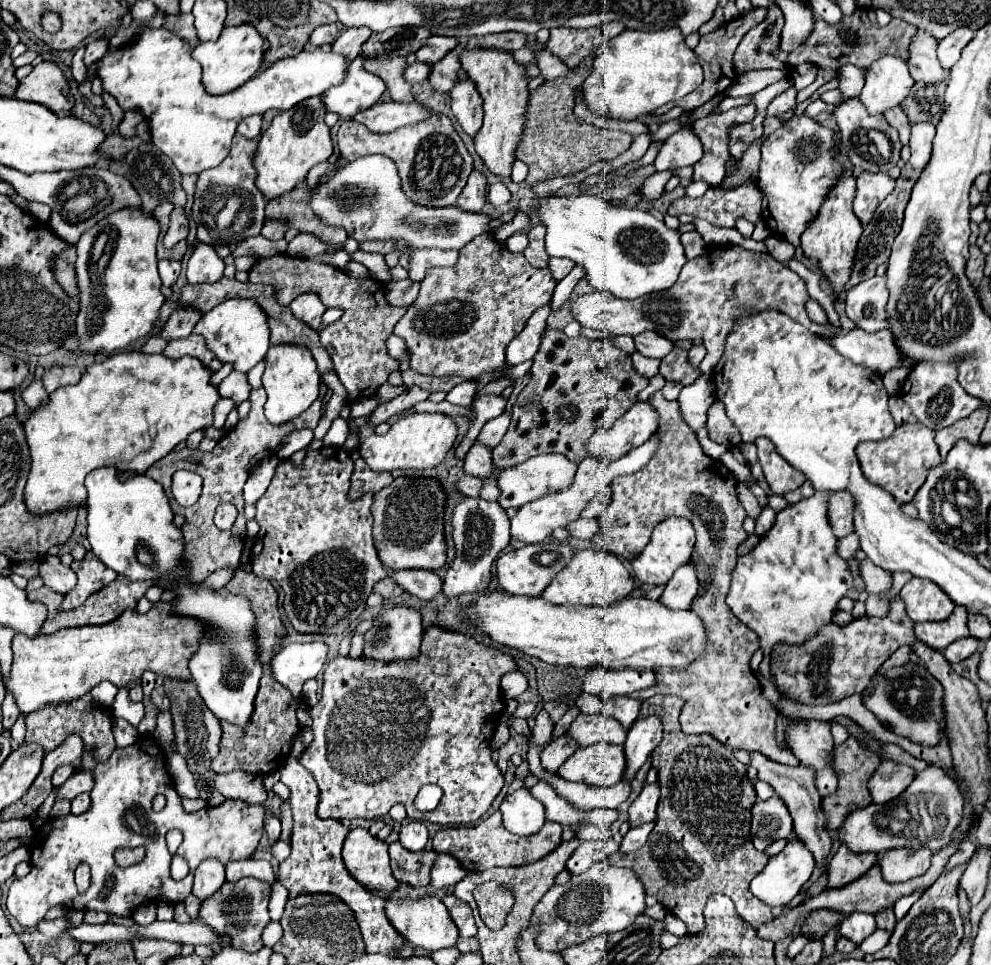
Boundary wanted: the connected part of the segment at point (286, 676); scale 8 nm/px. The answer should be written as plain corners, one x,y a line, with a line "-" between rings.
324,641
288,643
272,659
272,675
276,681
290,687
290,691
300,695
302,685
308,679
314,679
326,665
326,655
328,645

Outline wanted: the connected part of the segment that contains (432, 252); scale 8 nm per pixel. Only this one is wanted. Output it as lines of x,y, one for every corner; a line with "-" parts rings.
412,249
412,263
410,263
410,279
422,281
432,267
454,267
458,259
456,251
442,251
442,249

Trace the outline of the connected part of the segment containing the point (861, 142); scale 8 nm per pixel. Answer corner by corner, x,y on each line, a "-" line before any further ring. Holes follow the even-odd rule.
846,99
836,111
834,111
834,117
836,117
836,123
838,123
838,129
840,129
840,137
842,137
842,151
848,153
852,165
858,169
858,171
872,171
872,173
878,173
878,171
890,171
892,167
896,167
898,159
900,159
900,149
902,149
902,143
898,141
898,135
892,131
892,127
884,121
884,117
872,117
872,115
866,115
866,109
862,105
858,105
858,99
-
868,131
882,131
890,143
892,143
892,155
888,161
882,159
882,155
876,151
874,143
870,141
868,137

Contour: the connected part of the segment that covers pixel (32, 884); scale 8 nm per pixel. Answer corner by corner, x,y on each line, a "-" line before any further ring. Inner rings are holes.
140,735
136,743
114,749
106,763
96,761
92,749
84,749
82,767
94,777
90,809
76,817
46,821
36,831
30,847
32,871
10,885
6,907
22,927
36,927
52,905
132,915
138,905
154,901
156,895
164,895
170,903
184,901
192,891
194,871
202,861
218,859
222,865
230,861
246,861
258,847
262,837
262,807
240,799
226,799
222,805
208,805
200,813
186,813
178,793
174,791
172,777
166,771
166,755
152,735
-
158,793
166,797
166,807
160,813
154,813
152,799
-
170,829
178,829
184,835
176,855
188,861
190,873
182,881
174,881
170,877
170,863
174,857
166,847
166,833
-
116,847
146,847
146,857
138,865
122,869
116,867
112,857
-
80,861
88,863
92,873
92,883
82,895
76,891
74,883
74,869
-
108,877
114,877
114,885
110,887
-
104,889
110,893
100,897

